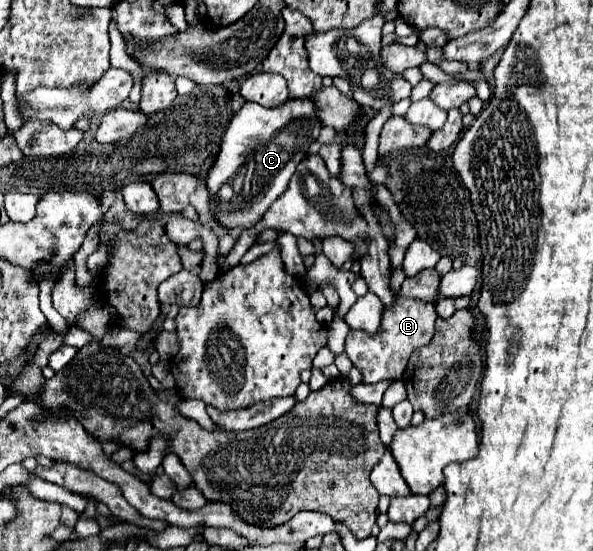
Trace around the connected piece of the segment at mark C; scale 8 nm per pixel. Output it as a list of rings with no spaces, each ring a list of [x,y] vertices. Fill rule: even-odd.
[[[309,98],[287,100],[277,108],[245,102],[223,134],[219,154],[207,172],[209,194],[215,196],[223,184],[237,188],[237,198],[245,200],[241,230],[247,230],[249,226],[253,228],[269,210],[269,206],[281,196],[281,192],[285,192],[297,164],[303,160],[309,146],[317,140],[319,130],[321,122],[317,120],[313,102]],[[223,162],[229,162],[229,166],[223,168]]]

